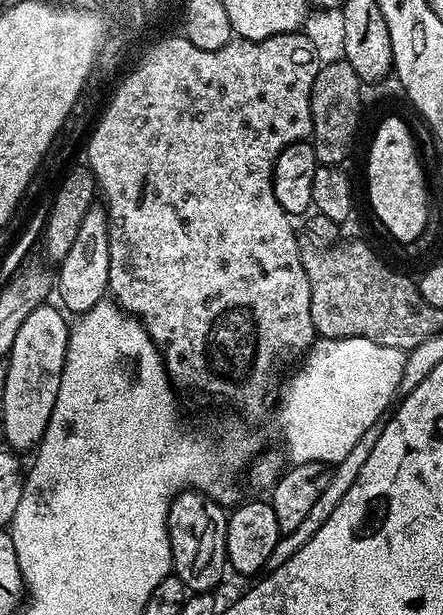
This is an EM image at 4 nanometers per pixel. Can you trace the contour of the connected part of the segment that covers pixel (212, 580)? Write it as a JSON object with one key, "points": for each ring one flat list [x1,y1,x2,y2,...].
{"points":[[183,490,168,509,168,535,172,549,172,569,180,583,192,592,212,592,226,571,226,528,228,514,225,507,198,490]]}

